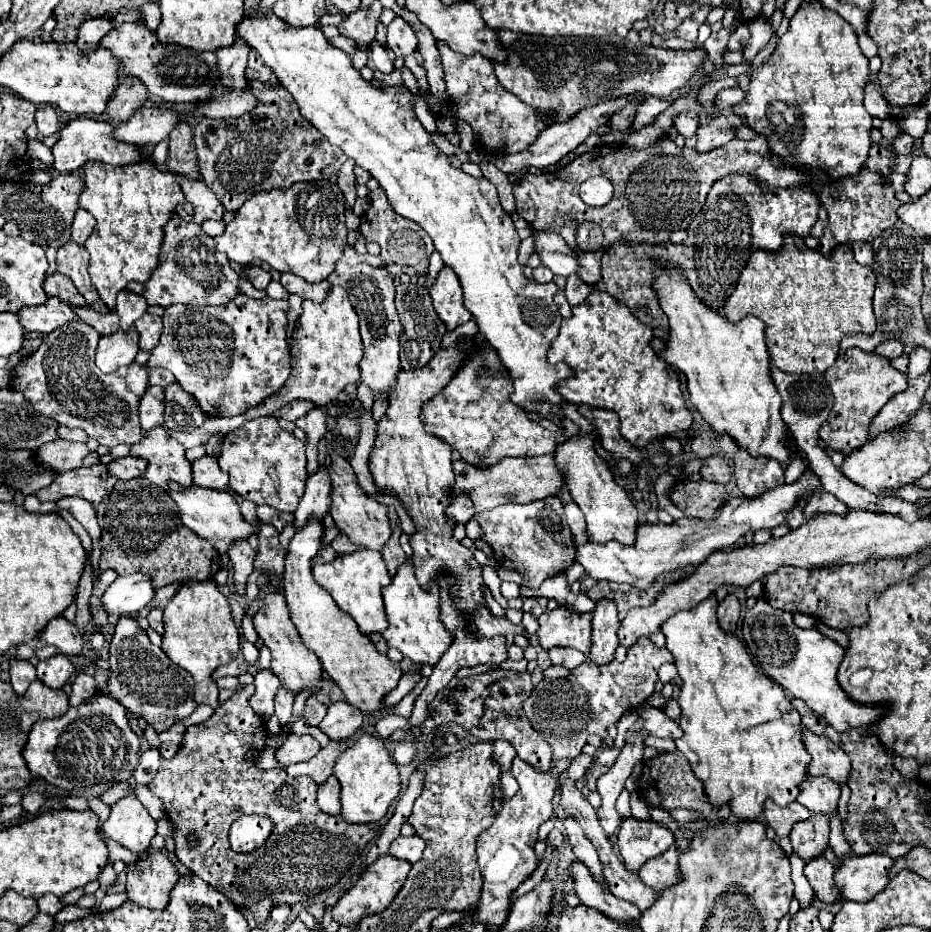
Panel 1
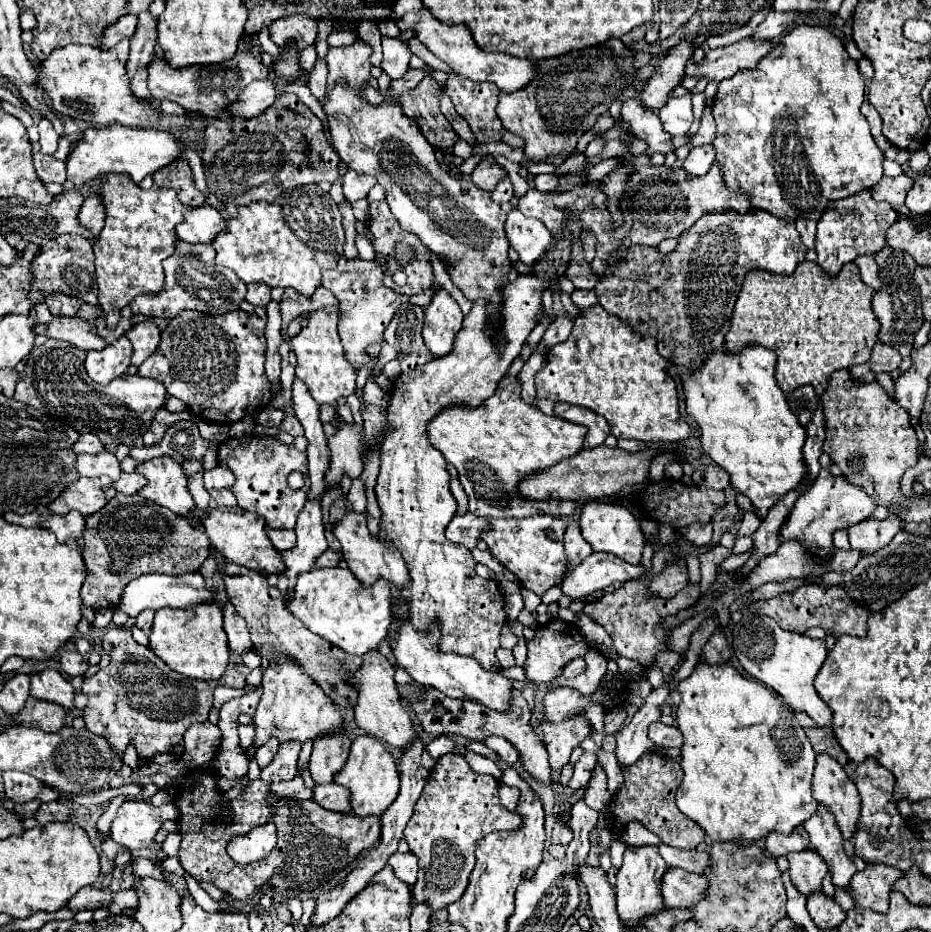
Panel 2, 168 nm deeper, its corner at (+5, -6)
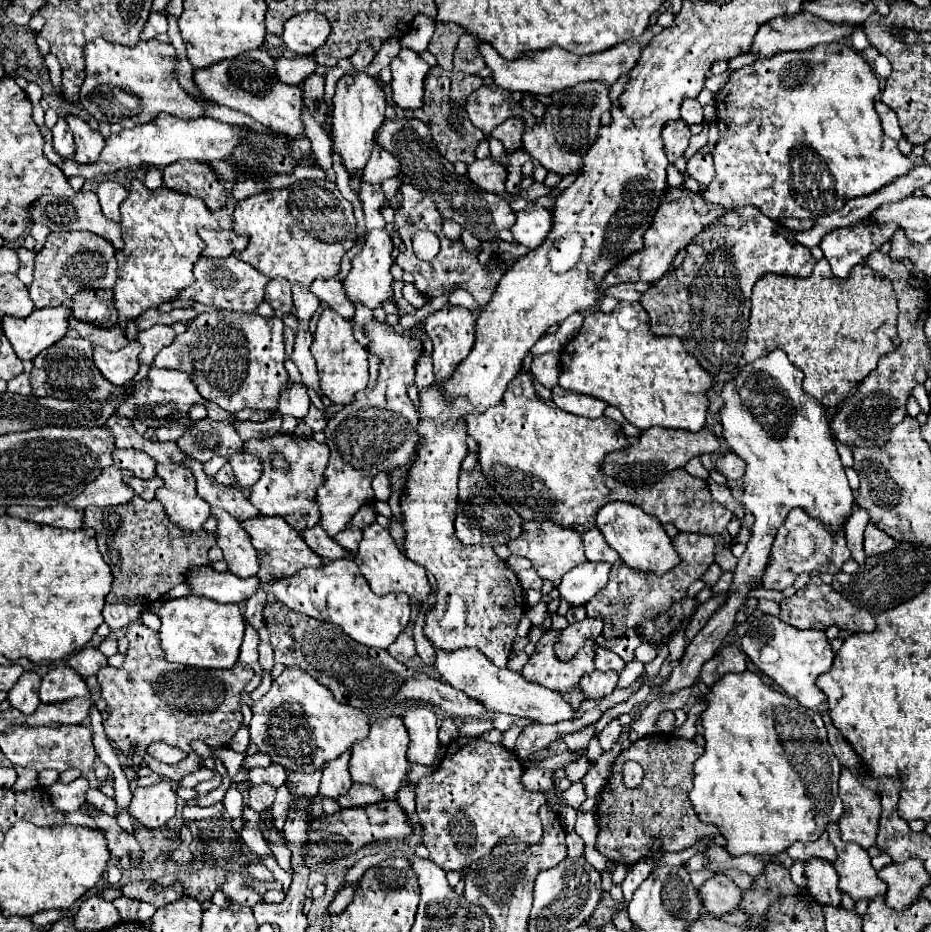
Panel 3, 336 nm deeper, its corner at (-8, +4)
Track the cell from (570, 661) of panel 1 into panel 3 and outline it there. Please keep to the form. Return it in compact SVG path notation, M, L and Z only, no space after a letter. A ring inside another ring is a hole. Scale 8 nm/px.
M598 648L596 650L596 656L594 656L594 666L602 672L608 672L608 670L614 670L614 672L622 672L626 662L614 654L612 650L606 650L606 648Z

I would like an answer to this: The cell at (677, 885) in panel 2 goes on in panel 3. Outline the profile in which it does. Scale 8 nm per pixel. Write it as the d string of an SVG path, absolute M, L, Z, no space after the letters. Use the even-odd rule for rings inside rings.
M720 874L704 882L700 890L700 900L708 912L712 912L714 916L724 916L740 910L742 890L730 878Z

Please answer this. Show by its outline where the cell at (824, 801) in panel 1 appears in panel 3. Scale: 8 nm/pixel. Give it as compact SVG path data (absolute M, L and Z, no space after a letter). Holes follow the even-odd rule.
M828 824L828 834L832 844L836 846L838 860L834 862L834 868L838 872L838 888L840 892L848 894L854 902L858 900L874 900L884 898L886 884L878 878L876 870L870 864L870 856L866 850L862 850L858 844L844 844L838 834L836 824Z

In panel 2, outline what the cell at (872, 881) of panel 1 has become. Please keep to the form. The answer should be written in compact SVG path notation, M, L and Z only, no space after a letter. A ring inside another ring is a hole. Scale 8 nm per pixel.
M867 864L865 870L857 872L849 884L849 896L857 908L869 908L875 912L887 912L889 892L893 882L903 876L901 870L881 864Z

